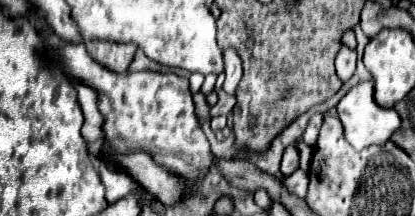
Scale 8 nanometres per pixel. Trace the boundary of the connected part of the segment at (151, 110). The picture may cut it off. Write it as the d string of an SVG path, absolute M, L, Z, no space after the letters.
M59 42L59 46L63 46L63 66L71 74L81 74L79 78L87 78L99 90L99 110L107 118L105 134L113 146L119 146L123 152L147 152L169 170L175 170L175 174L191 178L191 182L205 178L213 162L213 152L195 116L187 78L149 70L117 74L99 66L87 54L85 46L71 46L67 42Z

